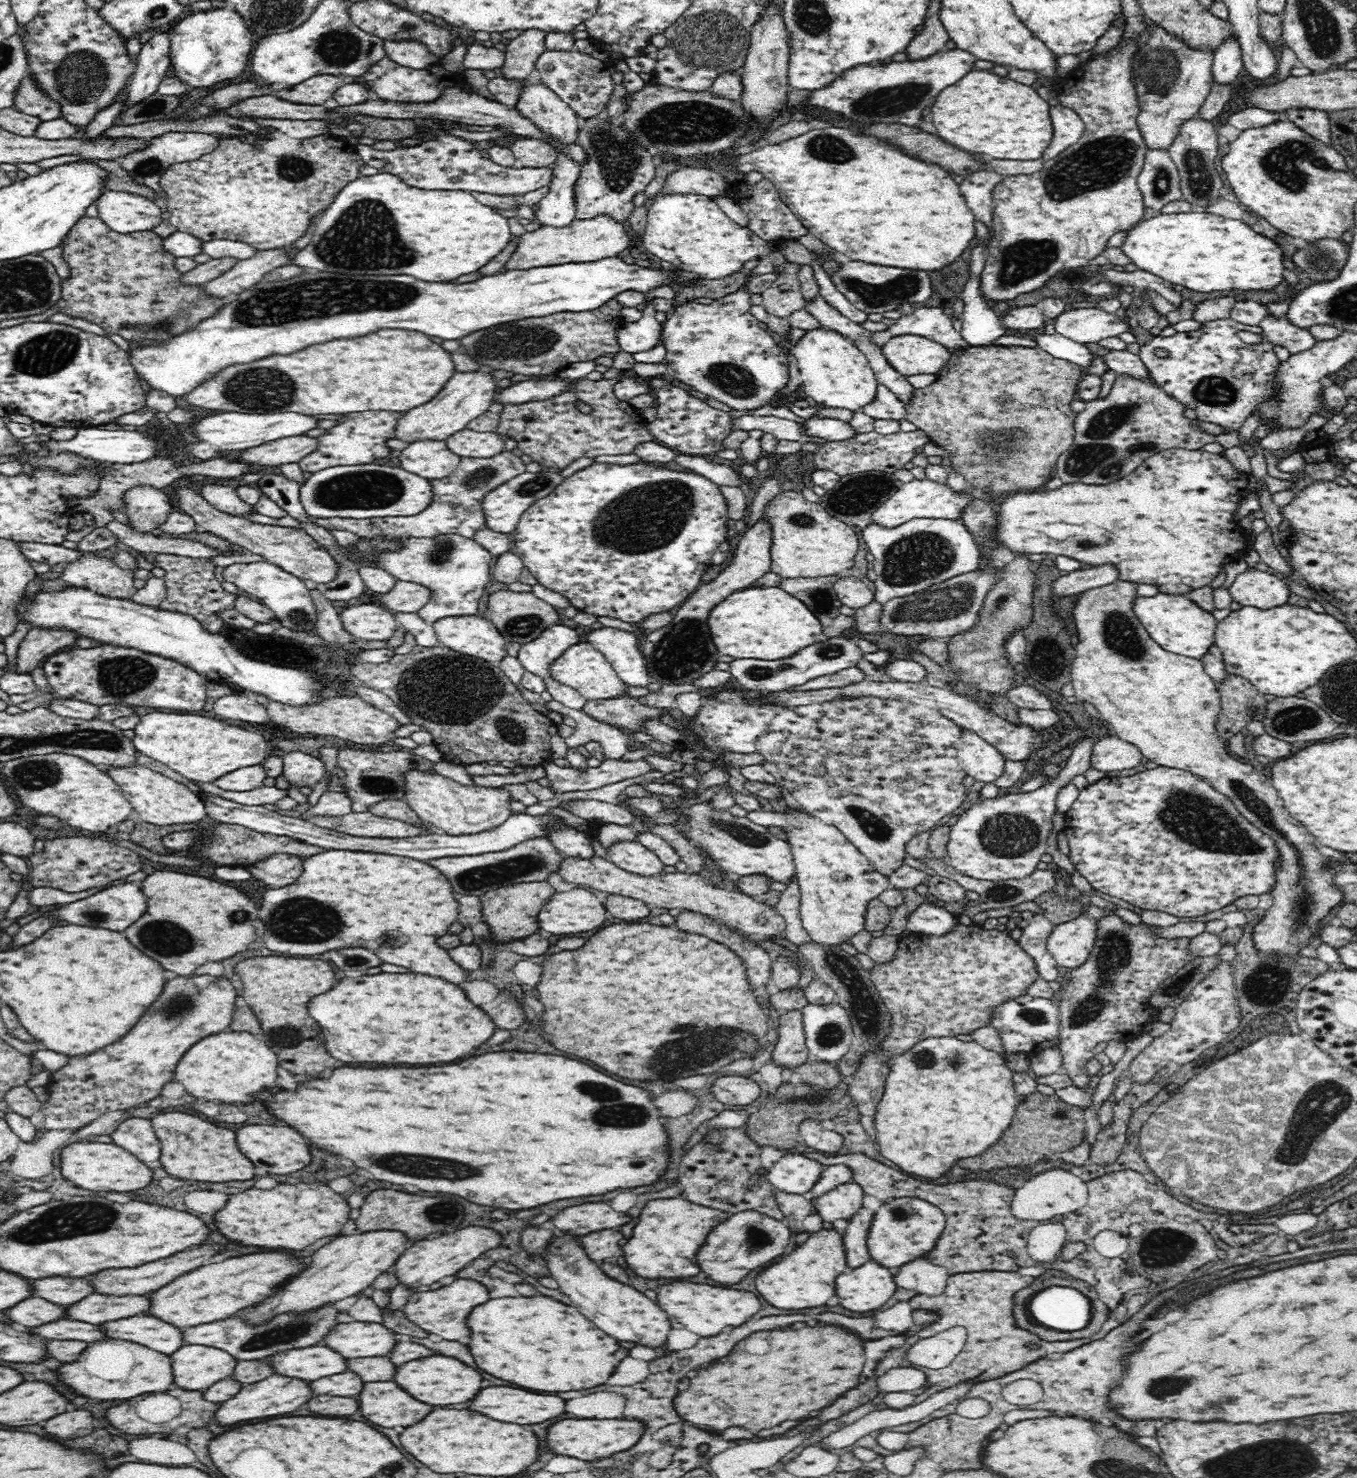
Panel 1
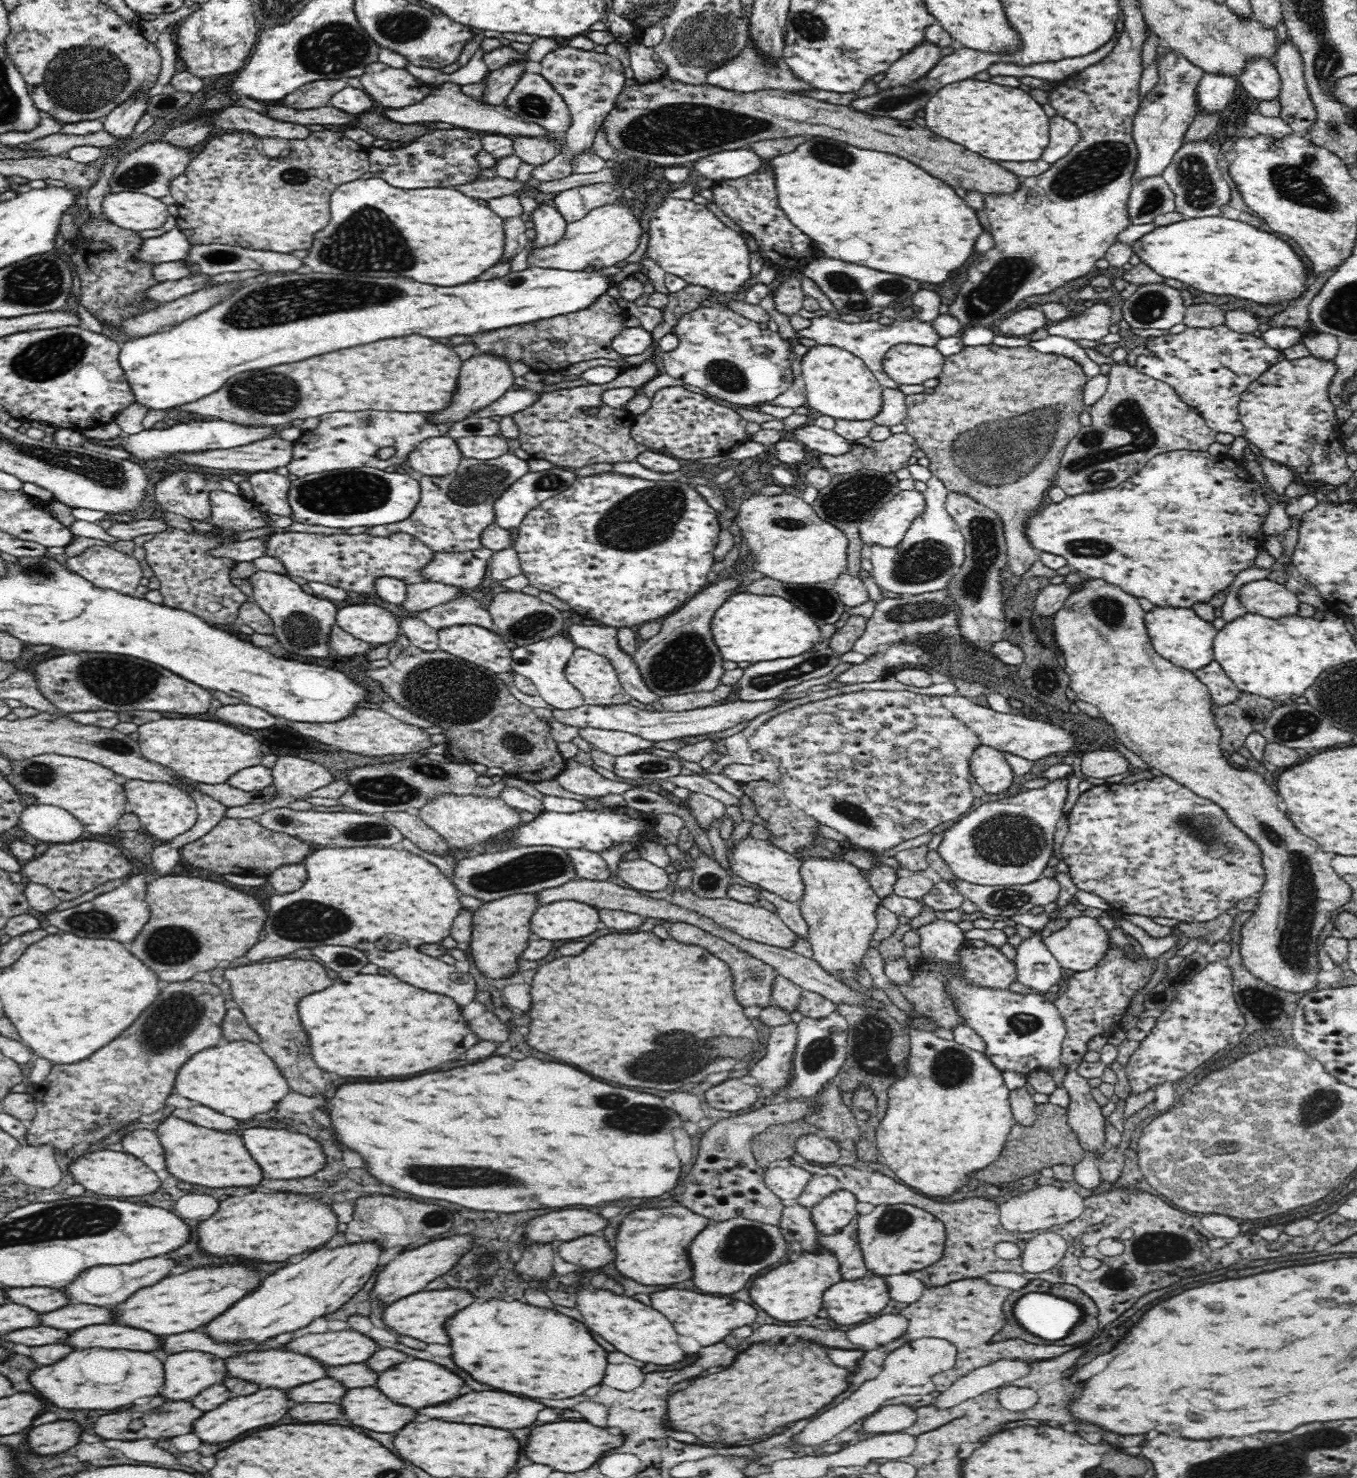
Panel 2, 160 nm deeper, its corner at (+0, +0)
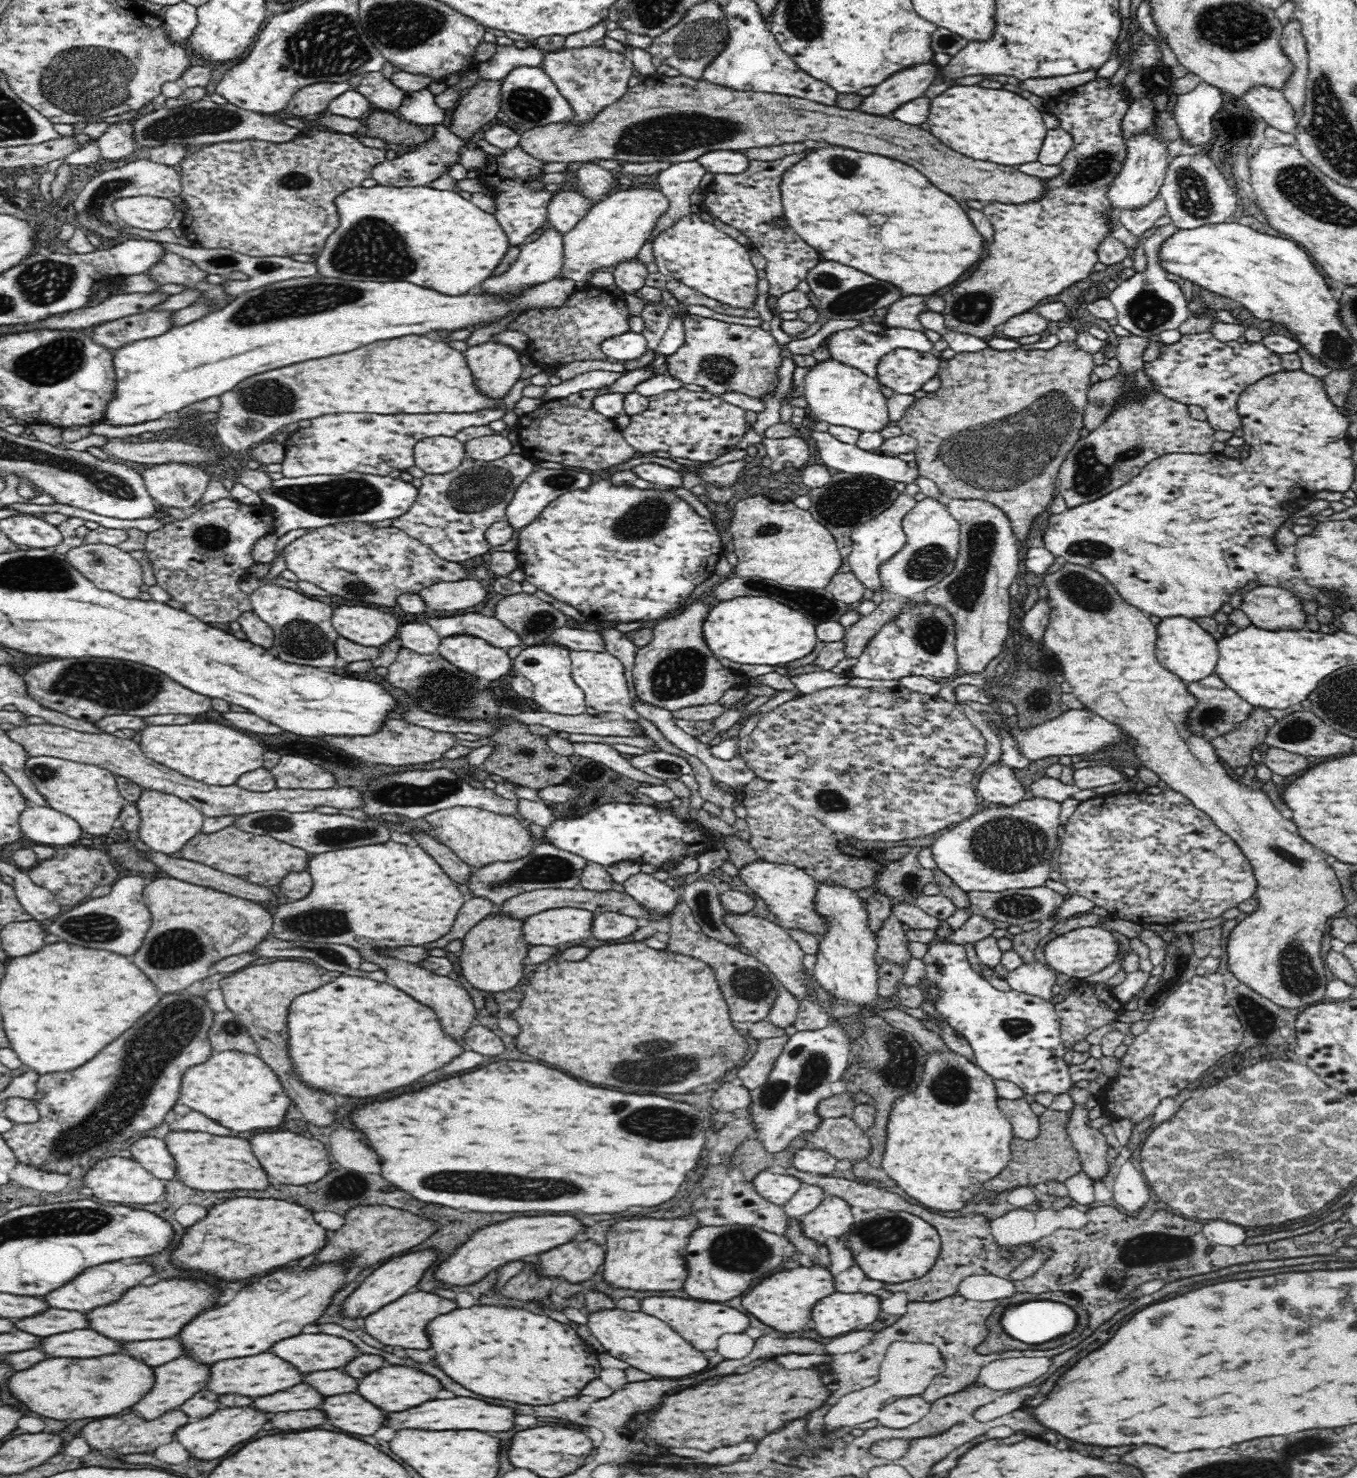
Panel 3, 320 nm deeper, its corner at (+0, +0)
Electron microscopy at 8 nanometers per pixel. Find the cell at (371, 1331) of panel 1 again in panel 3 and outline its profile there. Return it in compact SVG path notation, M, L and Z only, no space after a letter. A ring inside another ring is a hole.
M300 1333L294 1338L284 1338L270 1352L294 1363L305 1376L319 1370L342 1369L360 1355L352 1342L324 1333Z

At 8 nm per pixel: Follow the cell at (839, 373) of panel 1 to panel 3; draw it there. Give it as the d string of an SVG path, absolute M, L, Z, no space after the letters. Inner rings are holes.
M835 359L819 362L810 368L804 378L804 394L810 412L818 421L831 425L849 426L860 432L880 432L888 426L889 412L887 398L882 395L880 383L876 378L864 374Z

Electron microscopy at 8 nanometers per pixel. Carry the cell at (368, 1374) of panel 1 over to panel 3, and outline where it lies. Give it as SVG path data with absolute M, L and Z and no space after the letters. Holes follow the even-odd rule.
M343 1369L319 1370L304 1376L304 1382L313 1386L322 1396L354 1393L359 1379Z

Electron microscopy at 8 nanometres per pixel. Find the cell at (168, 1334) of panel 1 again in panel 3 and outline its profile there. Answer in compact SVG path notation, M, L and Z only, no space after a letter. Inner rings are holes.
M72 1330L42 1338L40 1350L50 1358L96 1358L118 1354L120 1346L120 1342L96 1334L94 1330Z

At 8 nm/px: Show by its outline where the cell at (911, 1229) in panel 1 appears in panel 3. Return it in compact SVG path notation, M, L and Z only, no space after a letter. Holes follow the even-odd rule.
M890 1211L868 1218L850 1228L846 1246L864 1274L870 1280L880 1280L886 1286L922 1278L934 1266L941 1251L938 1230L926 1219L910 1211Z

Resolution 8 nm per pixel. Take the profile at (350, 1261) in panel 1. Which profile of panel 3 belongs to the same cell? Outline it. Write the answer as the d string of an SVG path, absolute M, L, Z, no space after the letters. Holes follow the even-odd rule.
M336 1262L302 1272L290 1268L262 1278L260 1284L254 1284L252 1292L238 1292L232 1302L222 1308L208 1310L208 1314L200 1314L184 1334L178 1334L178 1338L184 1338L184 1342L192 1346L192 1354L186 1356L204 1358L200 1361L211 1366L220 1359L242 1358L269 1351L278 1340L299 1335L302 1326L314 1324L314 1320L322 1316L336 1290L344 1284L346 1272L348 1268Z

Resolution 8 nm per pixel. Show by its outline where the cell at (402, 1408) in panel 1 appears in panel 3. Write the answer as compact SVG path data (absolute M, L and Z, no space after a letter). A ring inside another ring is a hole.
M357 1392L327 1396L323 1400L320 1410L326 1412L330 1424L348 1434L370 1436L384 1424L386 1412Z

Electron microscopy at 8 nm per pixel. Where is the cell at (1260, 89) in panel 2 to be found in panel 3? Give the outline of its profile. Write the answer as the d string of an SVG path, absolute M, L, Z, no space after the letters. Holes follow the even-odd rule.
M1255 87L1243 99L1268 126L1284 133L1294 133L1298 124L1298 113L1286 101L1283 93L1268 87Z

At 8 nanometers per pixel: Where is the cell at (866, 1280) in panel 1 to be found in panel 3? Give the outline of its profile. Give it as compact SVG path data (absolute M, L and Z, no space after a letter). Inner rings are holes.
M833 1292L817 1301L812 1315L815 1330L824 1338L834 1338L854 1330L862 1330L872 1324L881 1308L878 1296L854 1292Z

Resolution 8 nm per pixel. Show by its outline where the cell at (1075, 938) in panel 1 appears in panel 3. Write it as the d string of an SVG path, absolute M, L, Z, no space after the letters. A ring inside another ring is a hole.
M1086 926L1070 930L1047 942L1044 946L1044 956L1047 964L1058 973L1062 972L1066 976L1084 980L1087 976L1092 976L1110 966L1118 958L1118 950L1120 950L1118 941L1110 931L1104 930L1102 926Z

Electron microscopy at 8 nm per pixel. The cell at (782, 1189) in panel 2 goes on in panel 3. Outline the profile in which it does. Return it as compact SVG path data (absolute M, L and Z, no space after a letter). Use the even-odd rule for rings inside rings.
M768 1170L760 1172L752 1181L757 1194L782 1207L800 1190L802 1184L794 1176L770 1174Z

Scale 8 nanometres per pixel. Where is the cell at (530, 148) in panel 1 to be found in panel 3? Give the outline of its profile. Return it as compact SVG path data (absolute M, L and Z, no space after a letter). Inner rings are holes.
M654 74L642 78L638 86L628 88L624 97L606 106L592 122L584 126L575 126L572 120L555 125L536 127L521 133L519 148L529 156L548 162L595 162L596 160L620 160L620 162L690 162L696 161L700 155L718 150L745 152L748 148L777 146L794 142L813 141L826 145L846 146L854 150L868 150L870 154L900 158L900 162L908 162L920 170L934 186L940 190L948 190L948 194L964 198L969 203L1028 203L1043 193L1044 179L1024 174L1017 167L998 166L994 162L978 162L962 156L948 146L944 146L936 136L921 129L919 125L908 124L891 117L870 115L858 110L842 110L824 103L808 101L804 98L790 97L780 94L744 92L711 84L706 80L694 80L682 77L668 78Z

